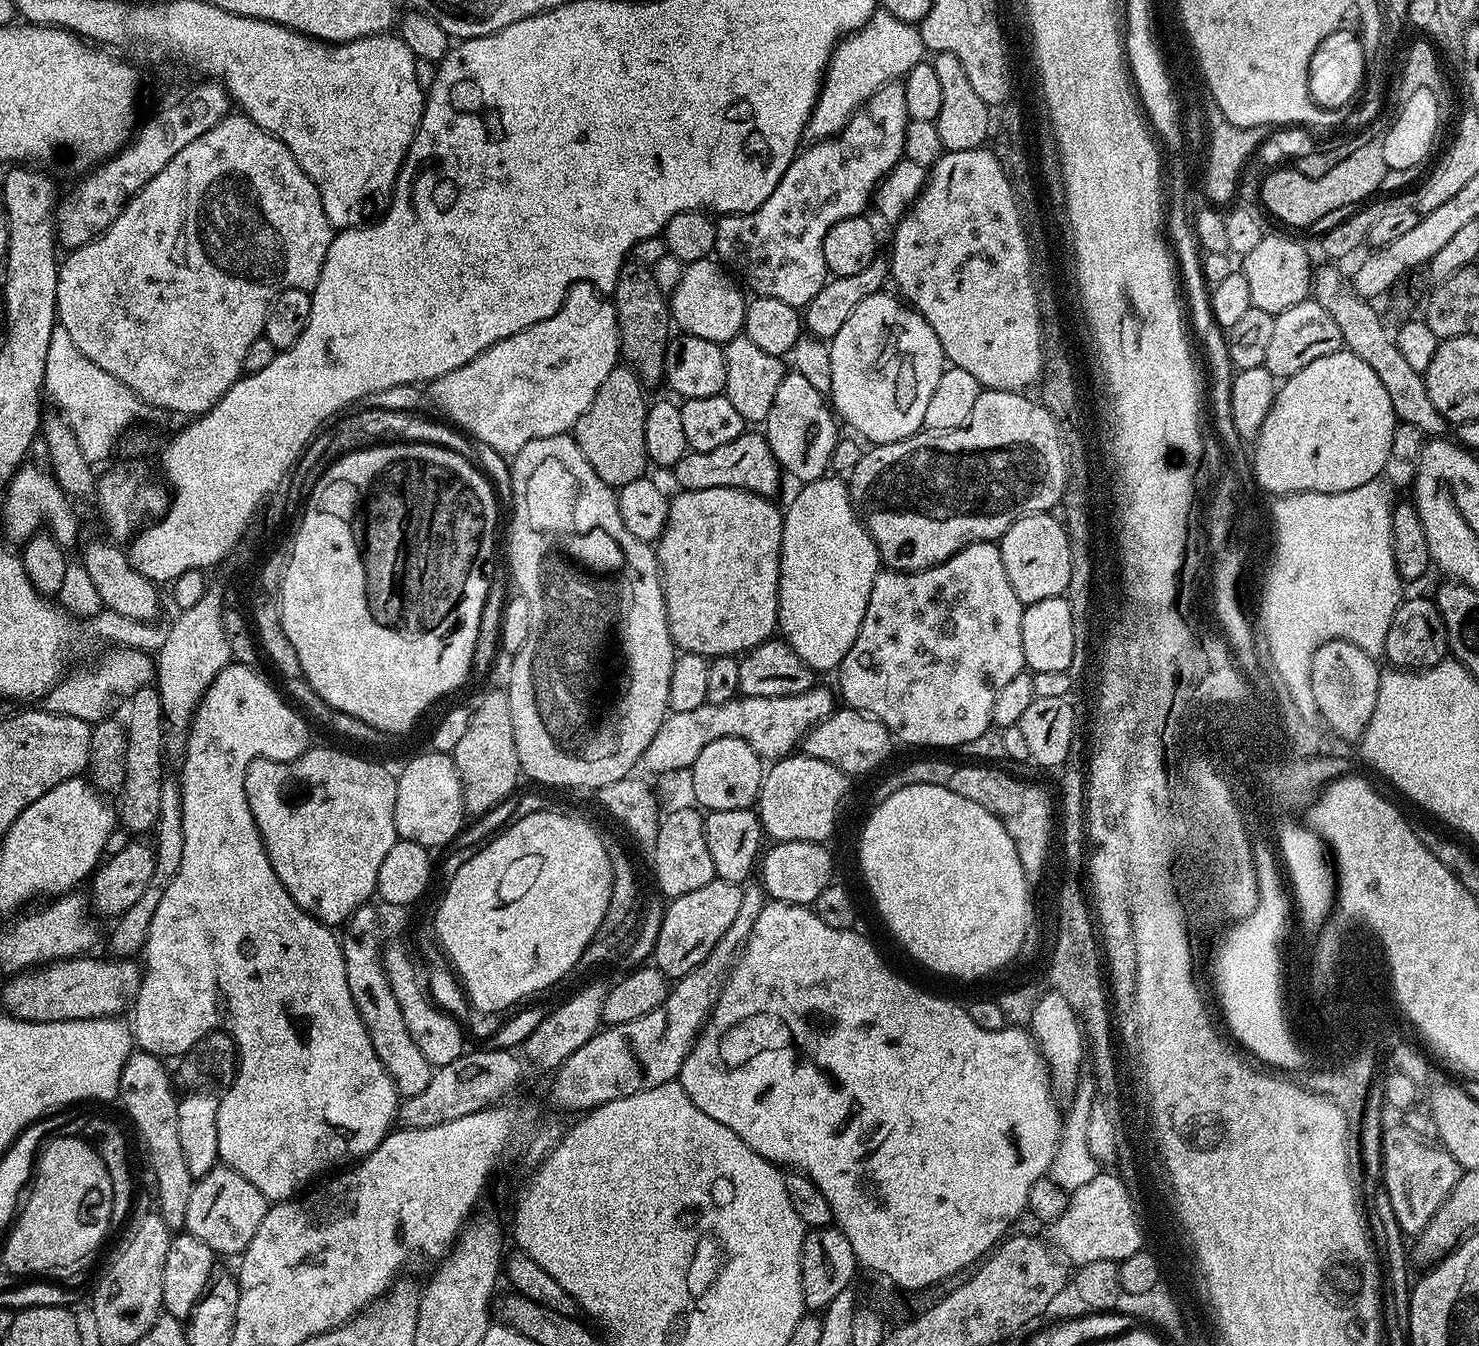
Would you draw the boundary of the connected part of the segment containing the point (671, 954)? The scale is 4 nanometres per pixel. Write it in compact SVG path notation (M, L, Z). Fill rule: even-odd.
M717 878L706 882L706 886L698 886L698 890L690 890L690 894L671 897L664 909L664 920L654 953L654 964L660 973L669 981L677 982L694 971L715 950L726 930L730 929L742 904L742 896L741 885Z

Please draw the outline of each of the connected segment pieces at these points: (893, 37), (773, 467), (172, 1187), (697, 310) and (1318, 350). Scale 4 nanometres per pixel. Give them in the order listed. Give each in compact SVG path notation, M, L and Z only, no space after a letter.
M877 11L859 30L845 36L832 51L820 96L816 99L812 117L808 120L807 135L817 141L839 134L853 112L865 100L870 99L882 85L907 76L908 71L921 63L925 56L926 49L916 24L894 18L894 14L886 11Z
M745 430L734 442L717 446L705 452L689 451L674 469L681 489L710 490L711 488L738 488L742 492L755 492L758 496L775 497L781 488L782 469L768 445L767 435L760 436L752 430Z
M133 1051L120 1079L119 1099L124 1100L124 1108L136 1123L141 1138L148 1140L148 1160L156 1171L158 1214L168 1228L180 1230L186 1222L186 1205L190 1203L194 1178L186 1166L182 1142L178 1138L178 1092L172 1089L172 1080L164 1064L165 1061L152 1052Z
M708 257L687 265L669 299L669 311L675 325L685 334L706 338L725 344L743 331L746 296L736 288L737 281L723 268L723 265Z
M1309 298L1301 304L1290 306L1290 310L1275 313L1275 317L1274 335L1270 338L1270 347L1267 348L1264 359L1264 367L1268 369L1271 376L1277 378L1293 376L1298 374L1298 370L1302 370L1302 366L1310 366L1310 362L1314 362L1317 358L1326 358L1344 348L1342 330L1338 330L1338 322L1334 322L1332 315L1321 304L1317 304L1315 299Z

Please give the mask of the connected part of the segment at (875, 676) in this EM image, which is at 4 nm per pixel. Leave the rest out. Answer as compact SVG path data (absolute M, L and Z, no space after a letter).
M985 542L966 546L958 554L954 554L946 562L936 564L921 572L894 572L881 570L874 578L874 586L870 594L870 602L866 606L866 618L862 618L862 626L858 630L858 638L854 638L854 646L840 663L839 695L844 695L843 702L849 709L875 717L888 728L897 741L904 744L921 744L924 748L954 748L959 749L962 744L970 743L989 731L992 724L994 698L998 698L998 690L1010 682L1010 678L1025 671L1026 665L1022 654L1022 614L1025 605L1020 603L1018 594L1014 594L1014 586L1010 586L1010 578L1006 578L1006 566L1002 566L1000 549L995 543Z

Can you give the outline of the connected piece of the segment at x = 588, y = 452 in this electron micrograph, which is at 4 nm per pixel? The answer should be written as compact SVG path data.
M627 366L612 368L606 382L602 382L594 402L590 402L585 414L582 418L578 418L578 426L574 431L575 442L578 446L582 446L586 462L594 466L594 474L598 474L598 478L602 478L602 482L606 482L614 490L641 479L647 473L644 471L650 468L646 450L646 414L649 405L644 404L644 391L646 391L645 385L637 378L635 370Z

